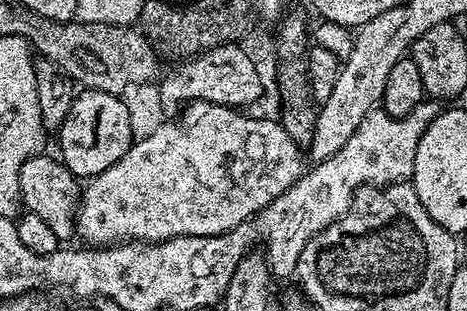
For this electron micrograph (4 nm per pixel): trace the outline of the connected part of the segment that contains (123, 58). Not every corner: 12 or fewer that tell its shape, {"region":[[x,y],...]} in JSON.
{"region":[[46,21],[24,36],[67,74],[102,69],[115,95],[159,76],[137,28]]}

